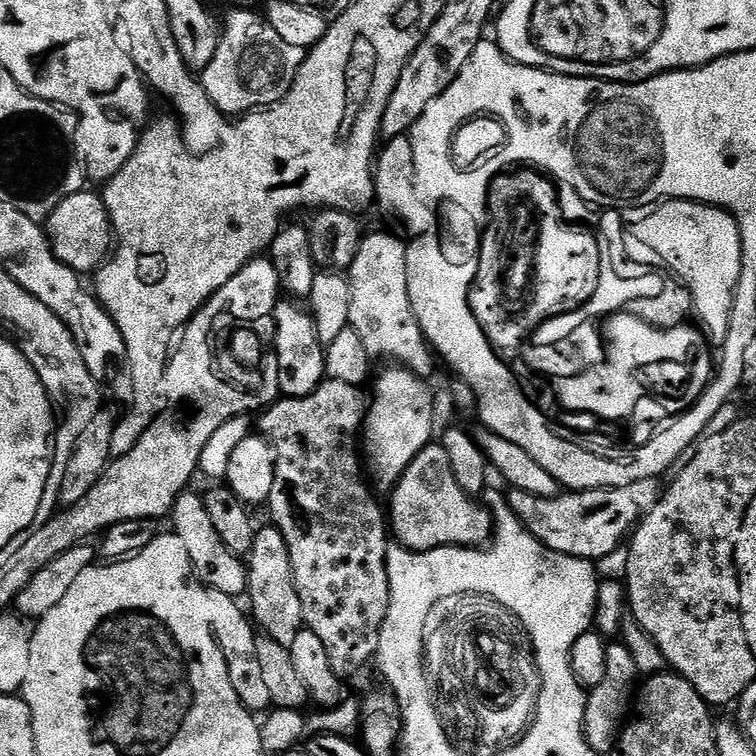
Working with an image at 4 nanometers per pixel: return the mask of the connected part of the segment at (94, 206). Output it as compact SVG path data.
M85 190L66 198L57 206L46 221L48 245L52 253L68 268L81 274L95 273L109 259L114 244L112 219L103 199L91 190Z

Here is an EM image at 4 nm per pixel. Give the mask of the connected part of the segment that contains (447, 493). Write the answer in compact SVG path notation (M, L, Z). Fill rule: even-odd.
M430 442L410 462L408 469L390 493L390 532L401 545L413 552L429 552L435 548L475 548L483 545L484 532L492 528L492 516L469 498L458 486L450 470L450 457L447 456L443 443Z

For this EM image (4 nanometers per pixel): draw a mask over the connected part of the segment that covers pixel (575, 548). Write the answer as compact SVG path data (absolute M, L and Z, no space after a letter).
M642 478L630 486L617 488L586 488L568 490L554 498L538 498L515 490L509 491L508 508L520 519L520 524L533 536L537 545L547 551L560 552L593 562L606 558L629 539L636 525L647 516L662 495L659 479Z

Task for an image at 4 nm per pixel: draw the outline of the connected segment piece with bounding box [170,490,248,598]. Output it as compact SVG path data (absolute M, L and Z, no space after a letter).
M185 490L180 493L174 502L170 513L172 520L171 531L176 535L186 548L186 554L190 554L193 573L201 584L209 589L218 591L224 598L240 598L248 591L248 569L245 561L232 553L222 542L222 538L216 533L214 522L210 522L208 507L204 505L204 496L201 493Z

